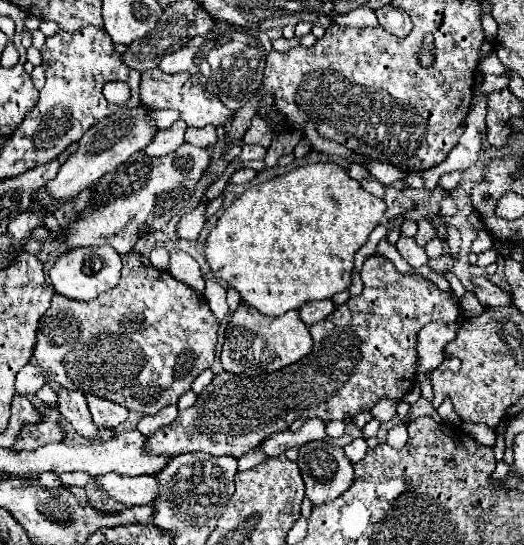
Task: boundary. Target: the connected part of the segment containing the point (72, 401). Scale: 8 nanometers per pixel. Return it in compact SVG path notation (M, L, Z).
M62 388L58 392L58 410L74 426L74 430L80 436L84 436L88 440L98 438L98 426L90 418L90 410L86 406L82 392Z

